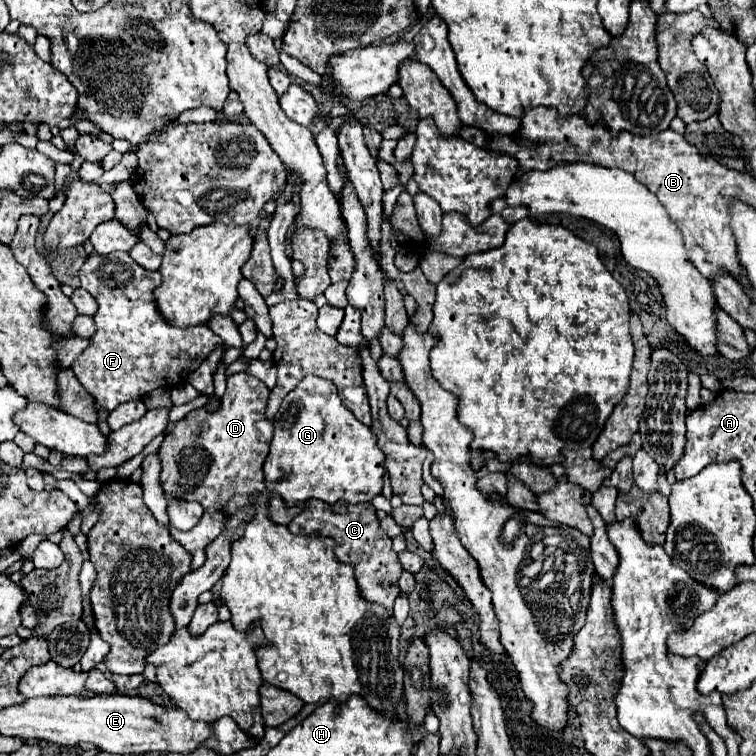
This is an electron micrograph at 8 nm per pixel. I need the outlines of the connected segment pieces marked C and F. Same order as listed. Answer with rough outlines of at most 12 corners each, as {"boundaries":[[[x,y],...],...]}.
{"boundaries":[[[308,501],[288,527],[332,537],[362,597],[392,609],[402,565],[372,503]],[[92,253],[98,329],[72,369],[108,413],[222,345],[168,325],[162,275]]]}

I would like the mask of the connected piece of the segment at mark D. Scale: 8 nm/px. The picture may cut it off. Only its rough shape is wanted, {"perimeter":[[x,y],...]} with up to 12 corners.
{"perimeter":[[228,377],[218,413],[160,445],[166,499],[222,509],[266,491],[266,385]]}

